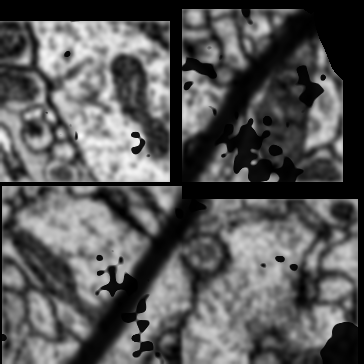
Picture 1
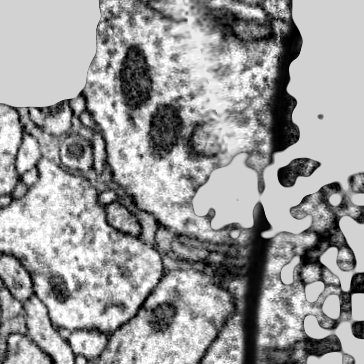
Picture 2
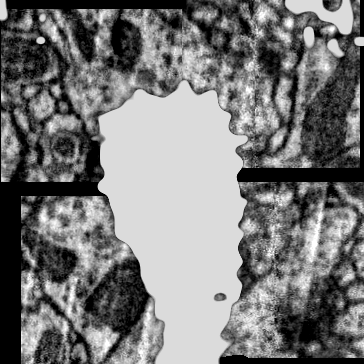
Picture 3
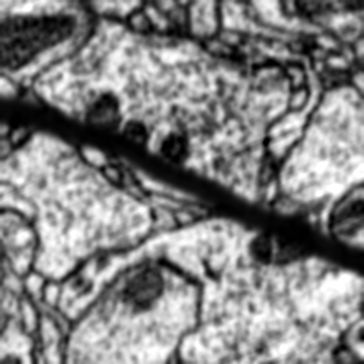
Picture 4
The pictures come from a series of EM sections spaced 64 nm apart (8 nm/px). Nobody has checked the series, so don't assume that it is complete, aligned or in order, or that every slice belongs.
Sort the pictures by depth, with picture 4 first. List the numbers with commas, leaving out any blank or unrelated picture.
4, 2, 1, 3

